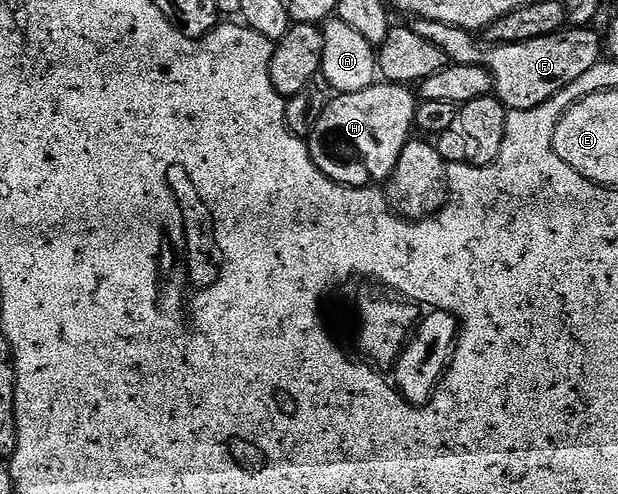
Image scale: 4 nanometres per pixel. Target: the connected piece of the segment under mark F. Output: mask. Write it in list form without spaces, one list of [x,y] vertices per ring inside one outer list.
[[[415,17],[410,24],[418,38],[426,38],[426,42],[434,42],[438,50],[448,56],[452,64],[478,64],[487,68],[492,75],[494,95],[505,108],[517,112],[537,108],[554,94],[558,94],[570,82],[582,78],[586,61],[584,61],[585,29],[569,27],[556,31],[552,35],[536,37],[520,43],[497,43],[484,53],[484,48],[475,40],[473,33],[466,28],[455,28],[442,22]]]

